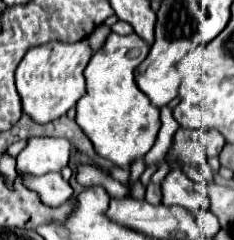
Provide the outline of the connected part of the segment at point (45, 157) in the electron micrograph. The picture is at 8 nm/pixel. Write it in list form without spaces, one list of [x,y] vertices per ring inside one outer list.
[[[31,137],[27,147],[17,155],[17,169],[33,175],[45,175],[49,171],[61,171],[69,163],[69,141],[55,137]]]

